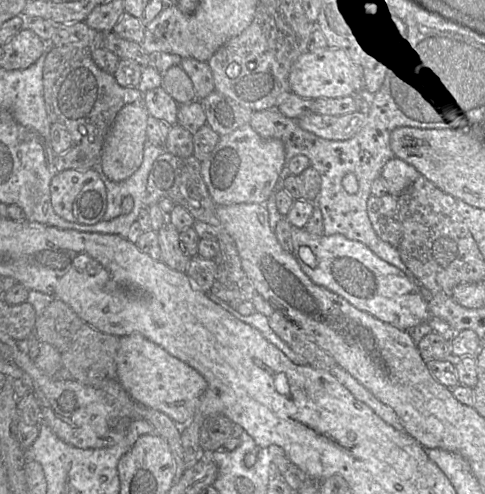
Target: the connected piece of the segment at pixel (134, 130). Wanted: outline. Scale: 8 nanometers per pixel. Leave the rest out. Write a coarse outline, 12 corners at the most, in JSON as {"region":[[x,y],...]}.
{"region":[[143,101],[118,112],[100,156],[111,180],[142,166],[149,112]]}

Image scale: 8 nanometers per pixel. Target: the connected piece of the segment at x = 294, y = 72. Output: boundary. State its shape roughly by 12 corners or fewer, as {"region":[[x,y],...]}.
{"region":[[344,49],[307,52],[291,92],[306,99],[364,95],[364,66]]}

